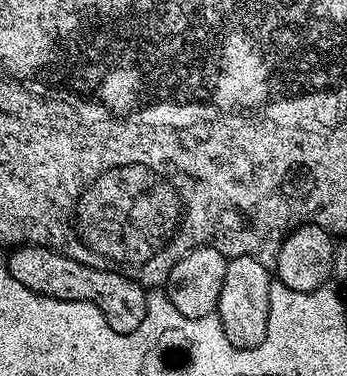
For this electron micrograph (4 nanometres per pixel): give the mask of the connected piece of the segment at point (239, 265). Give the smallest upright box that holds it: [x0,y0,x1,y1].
[216,255,271,350]

